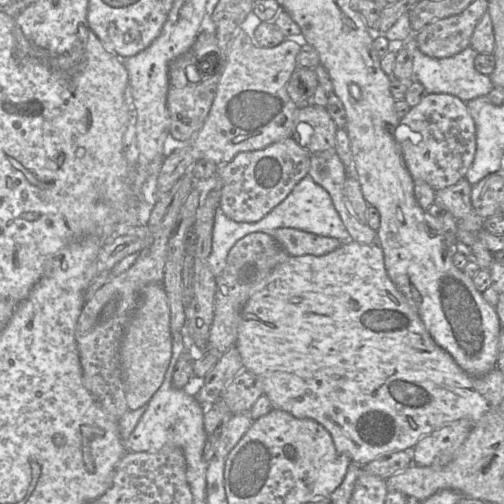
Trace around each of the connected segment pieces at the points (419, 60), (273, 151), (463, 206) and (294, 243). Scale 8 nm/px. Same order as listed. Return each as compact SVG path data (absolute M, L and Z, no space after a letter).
M412 43L413 78L411 83L414 81L421 83L428 94L446 93L458 97L465 103L477 97L487 96L494 86L488 75L481 74L474 68L477 54L476 50L468 46L454 56L436 59L423 54Z
M292 137L261 150L238 153L230 162L219 166L219 207L236 222L257 222L280 204L295 185L308 174L310 153Z
M464 177L452 186L436 190L435 201L451 212L456 220L462 219L473 210L471 189L472 185Z
M278 228L273 231L274 239L290 256L321 256L339 248L343 241L320 236L295 228Z

